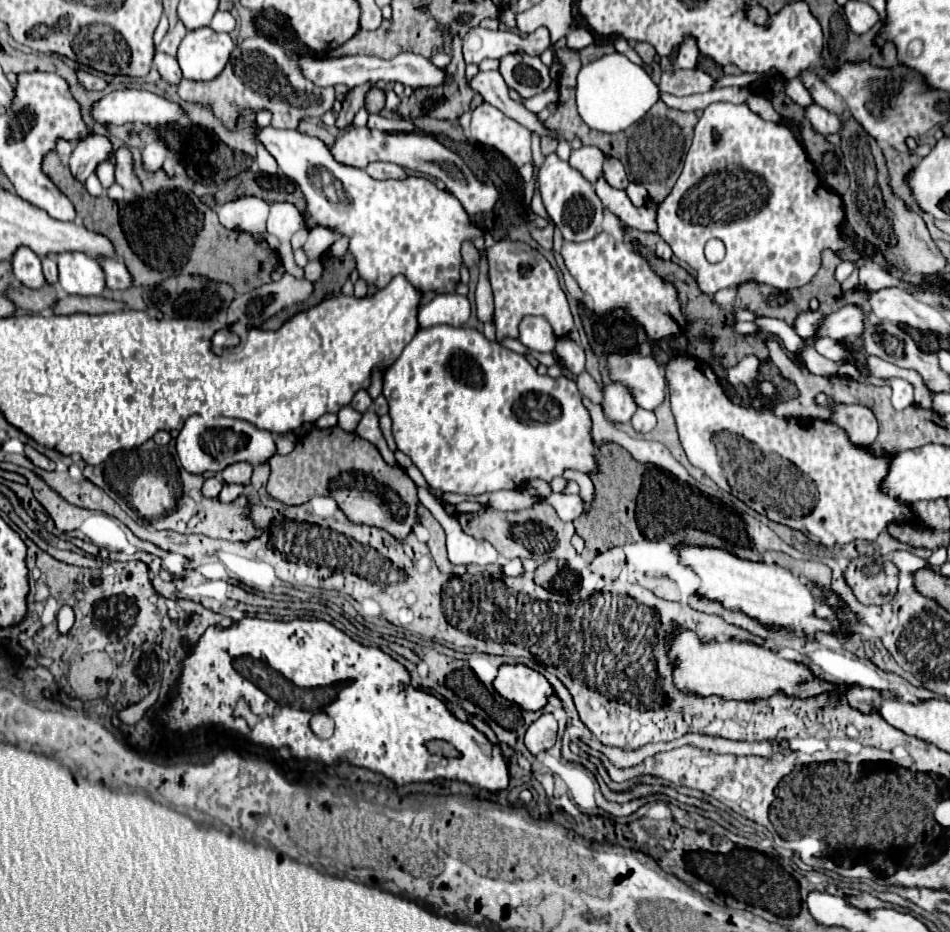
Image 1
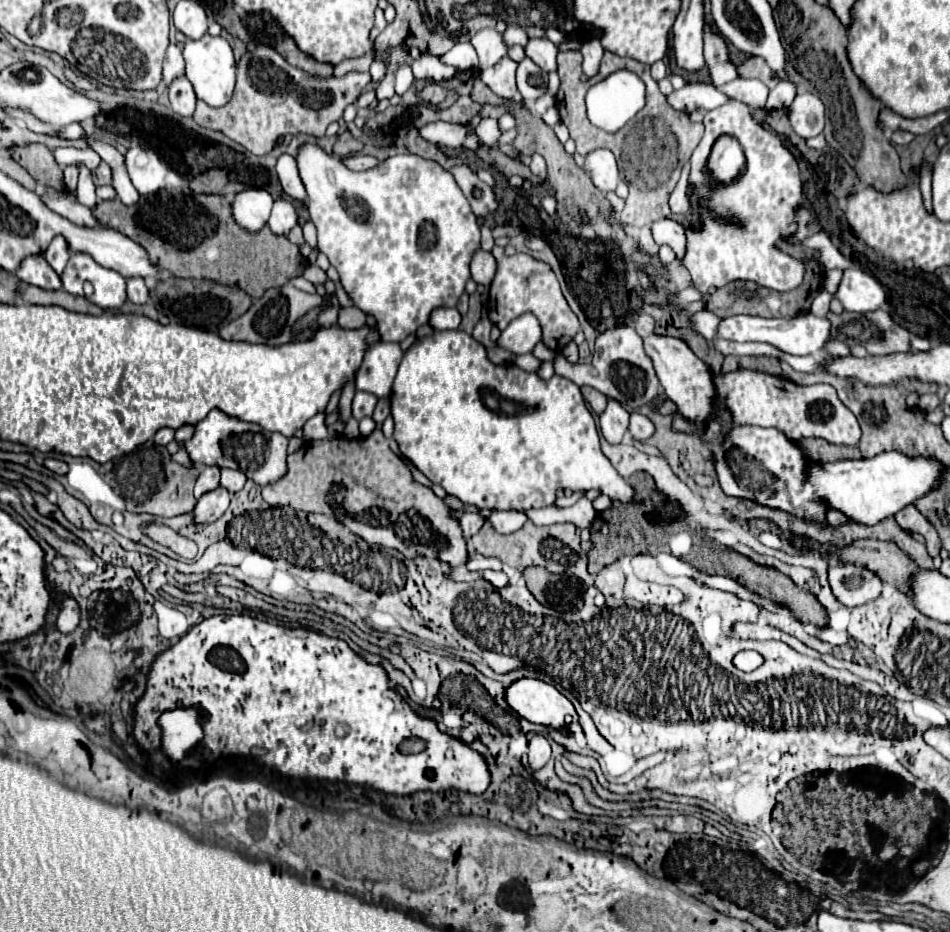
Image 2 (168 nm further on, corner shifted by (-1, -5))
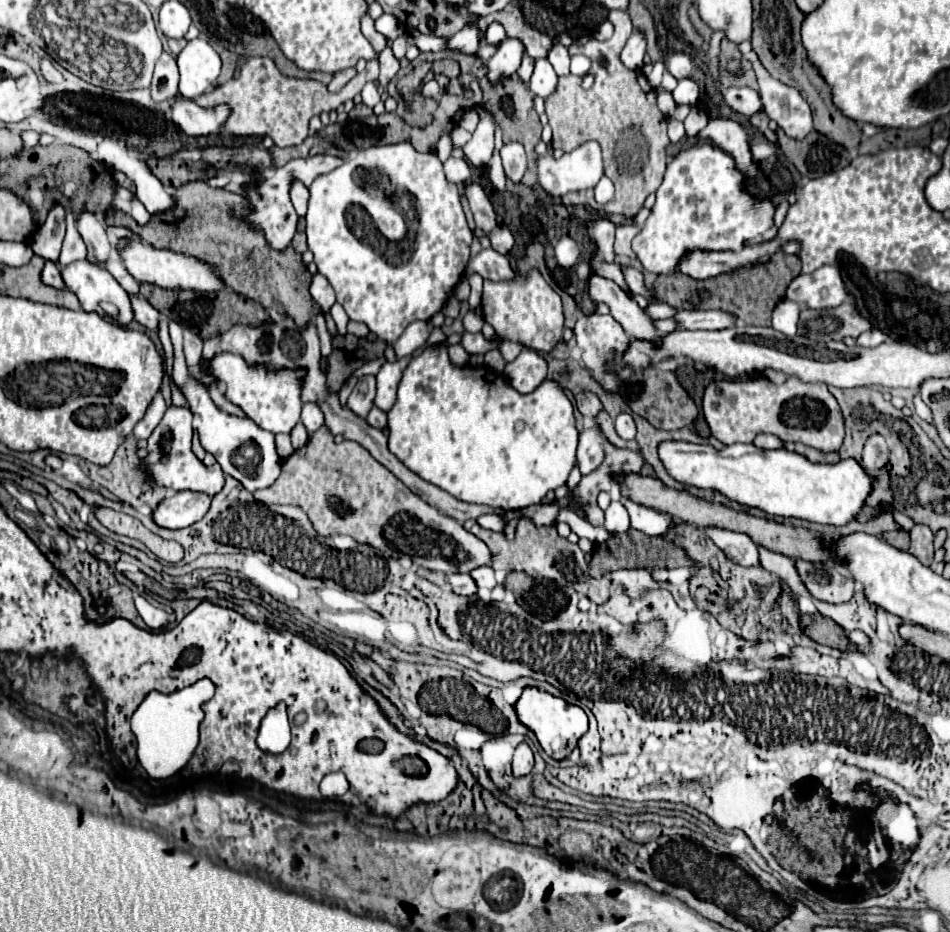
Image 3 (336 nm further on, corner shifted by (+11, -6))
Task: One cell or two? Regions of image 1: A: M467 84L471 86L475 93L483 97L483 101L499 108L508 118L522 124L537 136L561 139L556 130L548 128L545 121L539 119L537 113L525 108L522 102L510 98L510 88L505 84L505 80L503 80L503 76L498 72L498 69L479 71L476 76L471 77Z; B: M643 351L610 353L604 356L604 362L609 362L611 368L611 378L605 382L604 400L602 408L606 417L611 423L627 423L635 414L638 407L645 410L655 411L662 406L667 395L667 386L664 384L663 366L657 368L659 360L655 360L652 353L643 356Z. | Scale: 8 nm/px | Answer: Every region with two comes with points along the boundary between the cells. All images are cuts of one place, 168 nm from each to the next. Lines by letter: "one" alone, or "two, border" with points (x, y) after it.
A: one
B: two, border (610, 381), (623, 383), (633, 393), (633, 398), (638, 406)

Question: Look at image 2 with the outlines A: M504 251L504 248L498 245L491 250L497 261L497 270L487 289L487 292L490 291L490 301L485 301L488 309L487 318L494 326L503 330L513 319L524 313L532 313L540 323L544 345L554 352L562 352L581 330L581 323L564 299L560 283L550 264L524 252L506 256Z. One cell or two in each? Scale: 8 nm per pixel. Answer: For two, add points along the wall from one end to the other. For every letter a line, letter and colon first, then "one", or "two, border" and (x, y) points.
A: one

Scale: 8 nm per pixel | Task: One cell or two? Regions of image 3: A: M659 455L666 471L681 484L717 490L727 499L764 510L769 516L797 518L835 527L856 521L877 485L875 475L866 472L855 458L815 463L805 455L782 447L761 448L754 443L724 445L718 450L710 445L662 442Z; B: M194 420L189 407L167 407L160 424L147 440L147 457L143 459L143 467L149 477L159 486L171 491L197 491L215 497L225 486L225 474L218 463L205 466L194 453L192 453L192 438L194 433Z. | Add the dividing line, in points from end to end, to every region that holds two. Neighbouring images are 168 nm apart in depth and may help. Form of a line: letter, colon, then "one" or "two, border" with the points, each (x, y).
A: one
B: one

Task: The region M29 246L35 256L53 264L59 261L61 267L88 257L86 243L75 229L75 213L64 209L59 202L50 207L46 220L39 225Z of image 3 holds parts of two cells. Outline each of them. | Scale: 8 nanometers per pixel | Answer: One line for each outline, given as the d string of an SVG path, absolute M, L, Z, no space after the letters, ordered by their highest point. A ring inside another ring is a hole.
M55 202L50 207L46 220L39 225L32 237L32 242L29 242L35 256L43 258L44 261L58 264L67 230L65 215L67 215L67 210L59 202Z
M67 210L65 222L67 230L59 256L61 267L72 262L85 260L88 257L86 243L83 242L82 236L75 229L75 213L72 210Z

